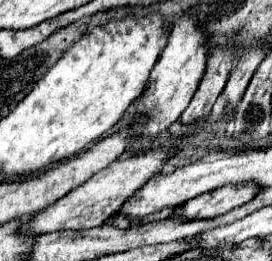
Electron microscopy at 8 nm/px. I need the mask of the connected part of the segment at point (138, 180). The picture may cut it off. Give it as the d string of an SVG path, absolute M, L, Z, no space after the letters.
M157 148L157 150L147 150L143 154L137 154L131 158L121 158L117 162L113 162L109 168L97 172L85 184L73 188L67 196L59 198L49 208L45 208L45 210L37 212L35 216L31 216L29 220L25 220L19 226L19 234L25 238L33 238L33 236L57 232L57 230L87 230L87 228L105 224L111 218L111 214L115 214L121 208L121 204L137 188L141 188L153 174L157 174L161 170L161 166L165 164L165 158L171 152L173 152L171 148Z

